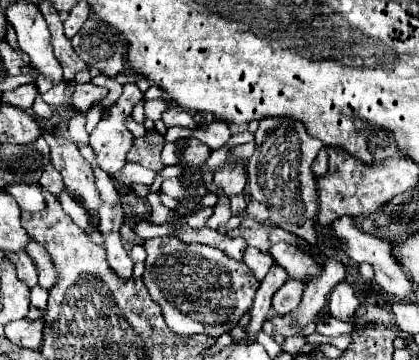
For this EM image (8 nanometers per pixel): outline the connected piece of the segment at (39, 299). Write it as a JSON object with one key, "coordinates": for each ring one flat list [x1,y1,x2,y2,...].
{"coordinates":[[35,285,35,287,31,289,31,305,39,307,39,309,45,309,45,305,47,305,47,293,49,293,47,289]]}

